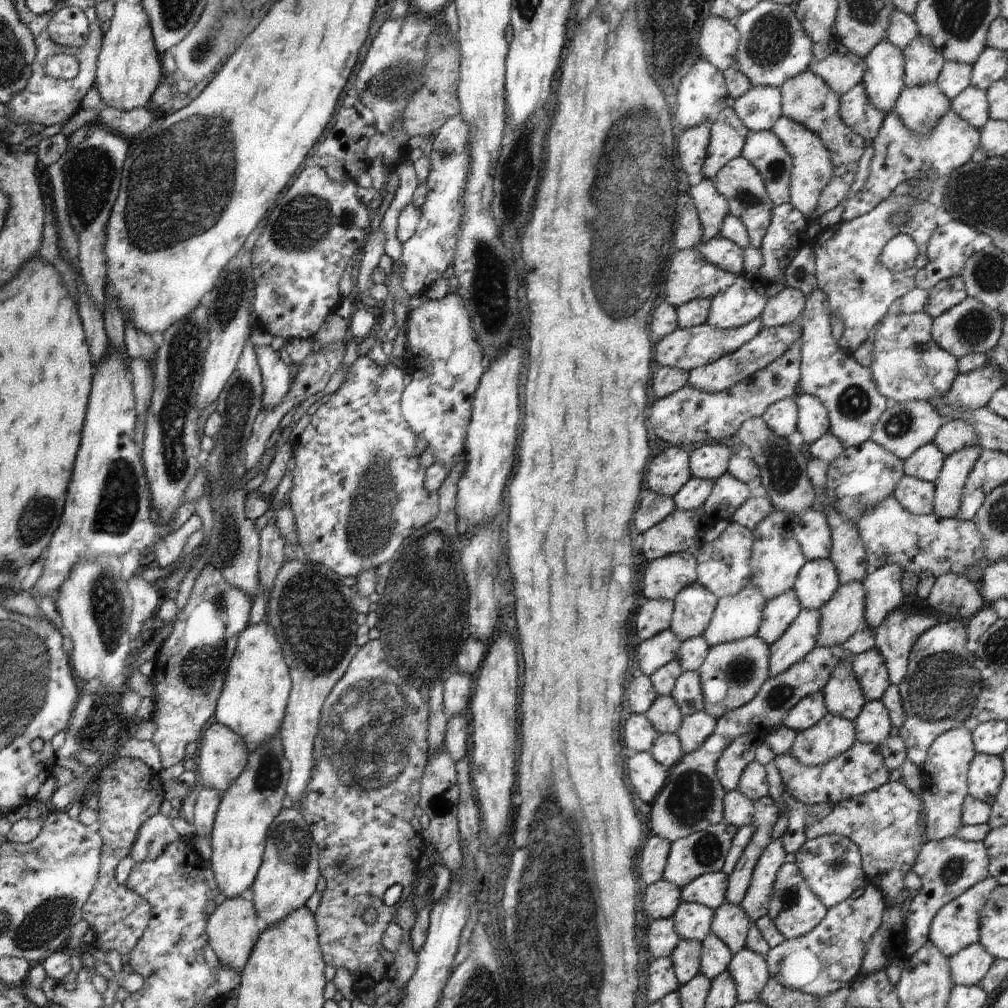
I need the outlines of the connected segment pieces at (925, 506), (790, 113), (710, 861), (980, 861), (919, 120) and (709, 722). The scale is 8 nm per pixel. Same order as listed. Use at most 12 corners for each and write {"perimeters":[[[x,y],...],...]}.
{"perimeters":[[[903,476],[892,496],[914,516],[935,512],[934,483]],[[809,70],[780,88],[781,111],[818,135],[834,166],[809,239],[856,180],[865,140],[840,118],[839,94]],[[728,822],[671,842],[663,879],[684,888],[721,871]],[[982,840],[922,844],[904,913],[905,957],[936,913],[989,877]],[[937,83],[905,86],[892,111],[920,138],[950,107]],[[704,711],[683,717],[677,732],[683,752],[698,750],[717,720]]]}

